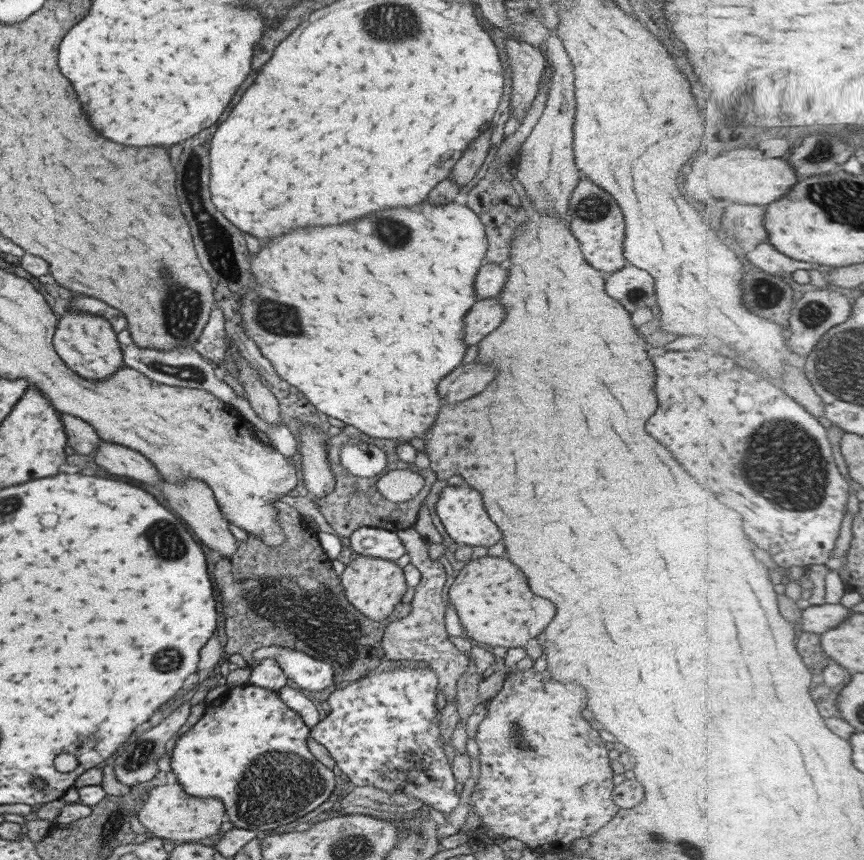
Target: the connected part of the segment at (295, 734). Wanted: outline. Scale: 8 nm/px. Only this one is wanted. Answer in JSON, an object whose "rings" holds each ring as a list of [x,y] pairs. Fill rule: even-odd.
{"rings":[[[245,684],[226,689],[221,692],[215,699],[205,705],[204,711],[183,735],[175,742],[173,752],[171,752],[170,764],[171,773],[169,774],[170,780],[174,780],[181,786],[181,790],[187,793],[189,796],[195,798],[218,798],[219,802],[223,804],[225,810],[225,819],[229,820],[229,823],[233,827],[240,829],[249,829],[259,836],[265,835],[265,830],[273,830],[277,826],[283,826],[283,824],[289,824],[297,818],[301,818],[303,814],[311,812],[313,808],[317,808],[322,804],[326,798],[331,794],[334,788],[334,775],[332,772],[325,768],[323,764],[317,762],[317,760],[310,754],[307,749],[307,737],[310,734],[310,726],[304,721],[304,718],[300,716],[293,708],[287,703],[281,702],[278,694],[275,691],[267,690],[266,688],[259,688],[253,685]]]}

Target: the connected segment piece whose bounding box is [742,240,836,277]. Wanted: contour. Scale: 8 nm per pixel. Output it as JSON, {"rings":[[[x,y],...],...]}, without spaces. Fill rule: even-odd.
{"rings":[[[768,240],[758,244],[751,252],[742,254],[746,262],[755,264],[761,270],[783,277],[788,277],[797,272],[797,270],[816,270],[822,276],[836,269],[833,266],[820,266],[813,263],[807,263],[799,260],[794,260],[790,256],[779,252]]]}

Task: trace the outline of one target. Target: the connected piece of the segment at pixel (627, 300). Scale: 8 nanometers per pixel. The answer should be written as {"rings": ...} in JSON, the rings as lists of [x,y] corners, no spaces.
{"rings":[[[631,264],[607,274],[604,282],[609,297],[615,298],[629,313],[638,307],[647,306],[649,299],[654,299],[651,276]]]}

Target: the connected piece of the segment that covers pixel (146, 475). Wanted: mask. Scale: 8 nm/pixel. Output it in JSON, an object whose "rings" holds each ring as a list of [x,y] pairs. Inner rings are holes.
{"rings":[[[98,440],[93,452],[93,462],[105,468],[109,474],[133,478],[145,484],[158,484],[161,476],[156,468],[151,466],[136,450],[129,450],[126,446]]]}

